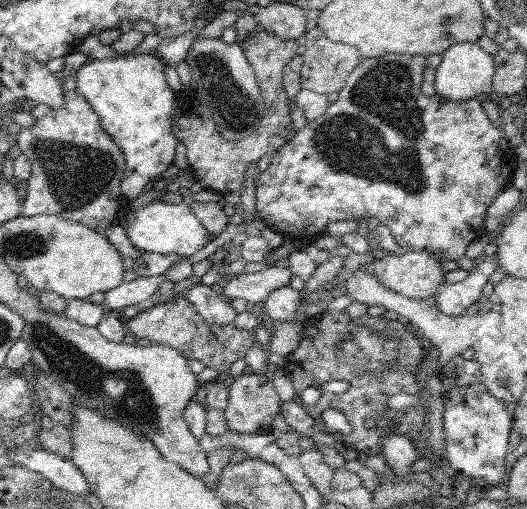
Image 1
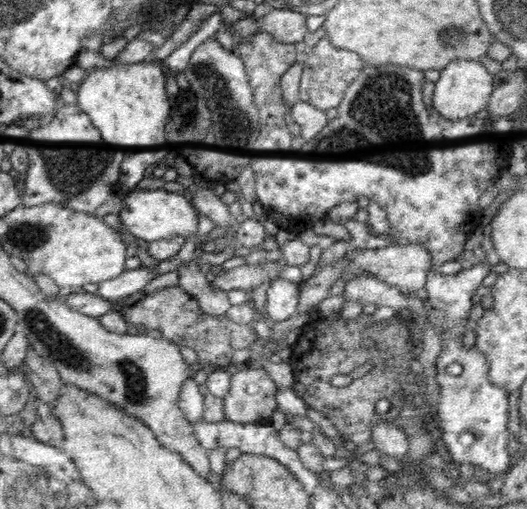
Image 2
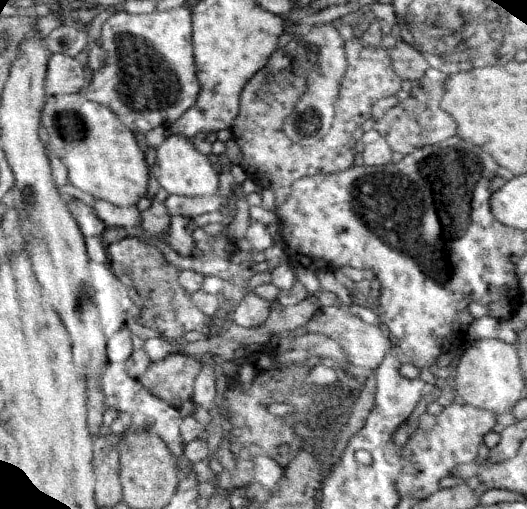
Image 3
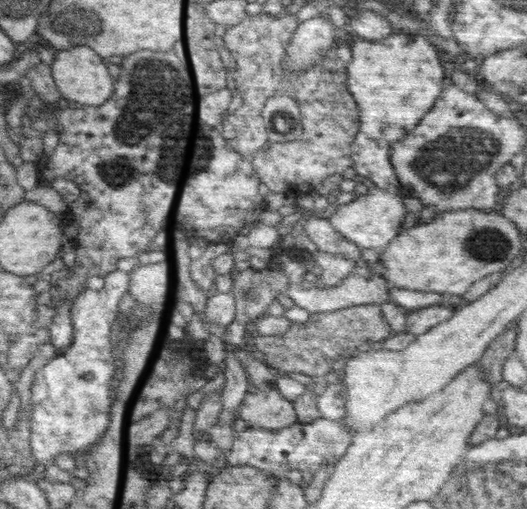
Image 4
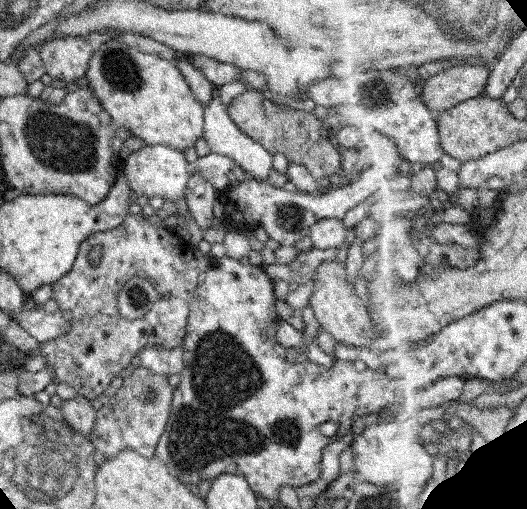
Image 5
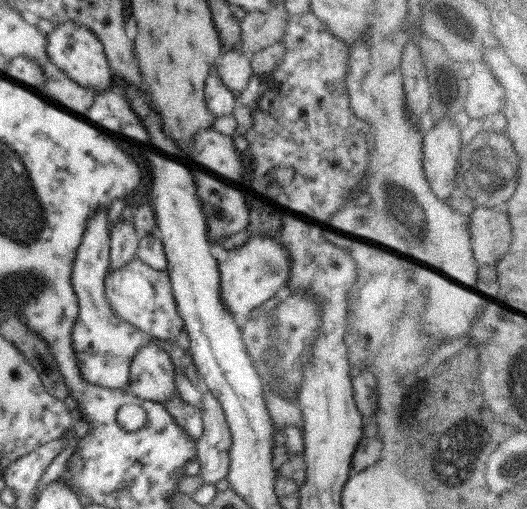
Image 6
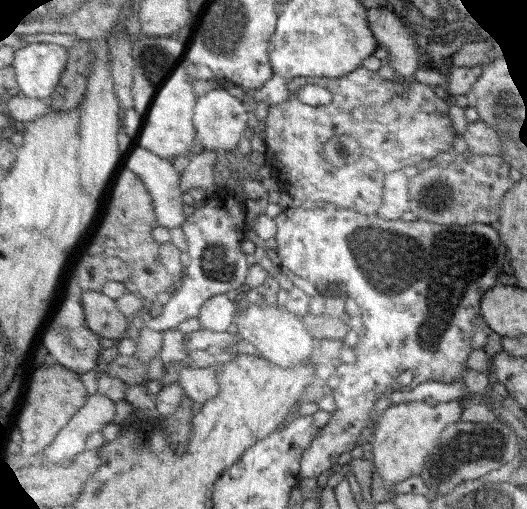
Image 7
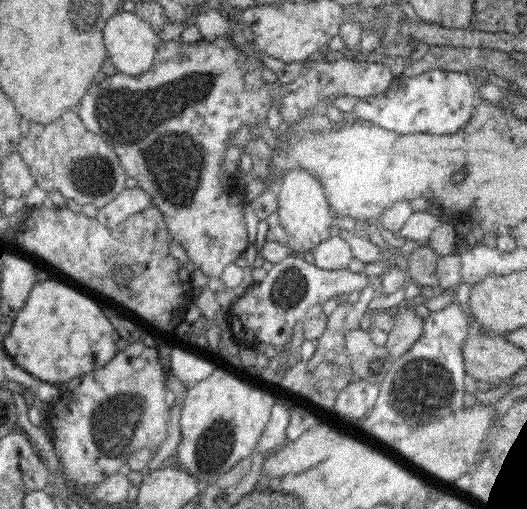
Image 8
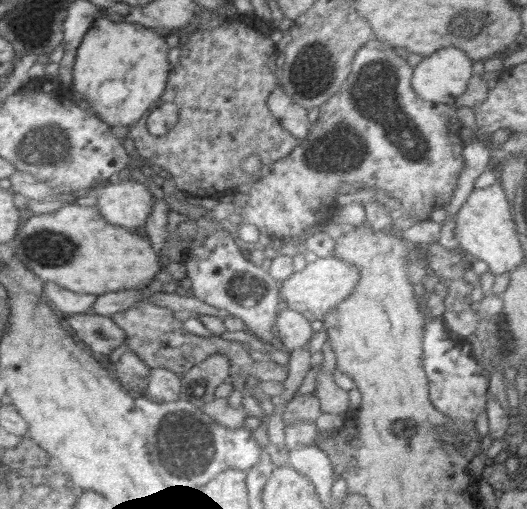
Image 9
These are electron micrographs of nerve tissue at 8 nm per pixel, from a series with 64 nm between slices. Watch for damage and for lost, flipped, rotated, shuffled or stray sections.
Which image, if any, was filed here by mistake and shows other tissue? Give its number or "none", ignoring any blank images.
6

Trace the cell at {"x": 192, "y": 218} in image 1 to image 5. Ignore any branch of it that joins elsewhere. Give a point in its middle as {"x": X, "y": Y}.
{"x": 153, "y": 170}

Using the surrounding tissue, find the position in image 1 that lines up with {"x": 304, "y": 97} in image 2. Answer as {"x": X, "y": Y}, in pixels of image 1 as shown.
{"x": 303, "y": 85}

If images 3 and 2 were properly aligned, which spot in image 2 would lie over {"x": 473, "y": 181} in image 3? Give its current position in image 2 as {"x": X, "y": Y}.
{"x": 405, "y": 97}

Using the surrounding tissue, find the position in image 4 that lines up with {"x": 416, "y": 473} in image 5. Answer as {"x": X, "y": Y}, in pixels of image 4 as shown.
{"x": 12, "y": 255}

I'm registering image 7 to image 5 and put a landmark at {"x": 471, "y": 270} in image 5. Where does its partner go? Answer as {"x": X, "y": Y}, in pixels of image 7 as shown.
{"x": 191, "y": 448}

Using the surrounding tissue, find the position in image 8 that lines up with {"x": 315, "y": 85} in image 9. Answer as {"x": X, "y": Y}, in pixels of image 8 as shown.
{"x": 105, "y": 176}

